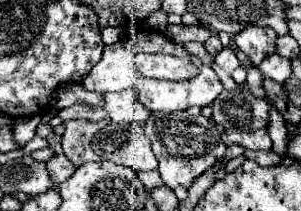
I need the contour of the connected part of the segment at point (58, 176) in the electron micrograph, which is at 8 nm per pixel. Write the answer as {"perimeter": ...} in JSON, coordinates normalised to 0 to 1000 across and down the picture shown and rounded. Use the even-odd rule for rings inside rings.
{"perimeter":[[[186,735],[179,754],[159,763],[159,810],[166,810],[166,848],[173,848],[179,886],[193,886],[199,867],[226,858],[252,801],[246,801],[246,782],[233,782],[233,763],[213,735]]]}

